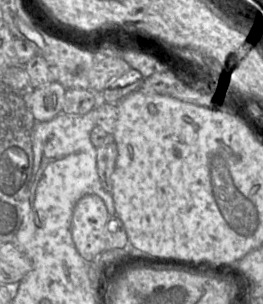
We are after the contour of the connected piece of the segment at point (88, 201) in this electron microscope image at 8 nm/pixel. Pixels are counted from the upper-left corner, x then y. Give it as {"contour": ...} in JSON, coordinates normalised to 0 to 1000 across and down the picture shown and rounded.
{"contour":[[[331,638],[285,671],[270,734],[274,786],[327,859],[350,859],[407,819],[399,743],[411,714],[392,658],[361,638]]]}

